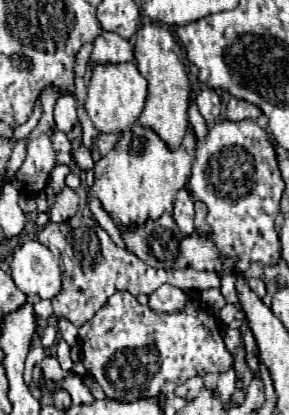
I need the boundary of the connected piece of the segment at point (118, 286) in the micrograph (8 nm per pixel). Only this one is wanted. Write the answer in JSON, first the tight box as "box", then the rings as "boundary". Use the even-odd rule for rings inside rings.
{"box":[38,215,220,327],"boundary":[[[76,215],[64,223],[50,223],[50,225],[46,223],[46,227],[38,235],[38,241],[42,245],[46,245],[52,253],[56,253],[56,257],[60,261],[60,269],[62,269],[62,291],[58,293],[58,297],[52,299],[54,315],[68,319],[76,327],[80,327],[88,319],[92,319],[92,315],[106,303],[106,299],[114,291],[128,291],[132,295],[138,295],[138,293],[150,295],[164,283],[176,285],[184,291],[186,289],[204,291],[210,287],[220,287],[218,273],[184,269],[178,275],[178,271],[152,269],[150,265],[146,265],[144,261],[134,257],[134,253],[130,253],[128,249],[118,247],[110,239],[110,235],[92,217],[88,219],[88,217]],[[58,233],[62,233],[60,237],[64,237],[62,241],[66,241],[66,243],[58,243]]]}

